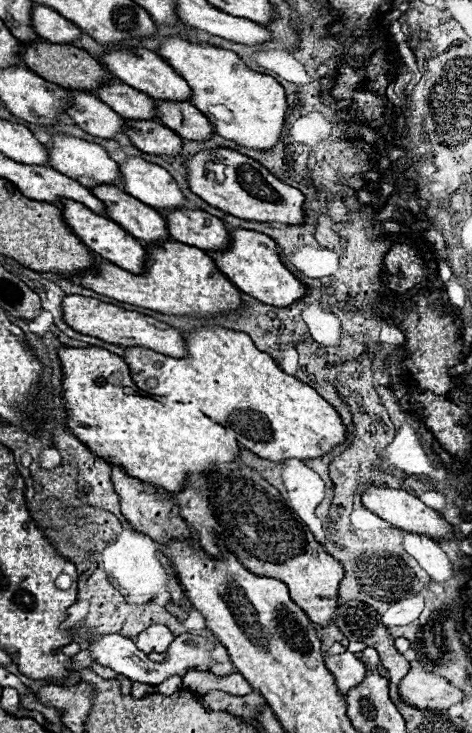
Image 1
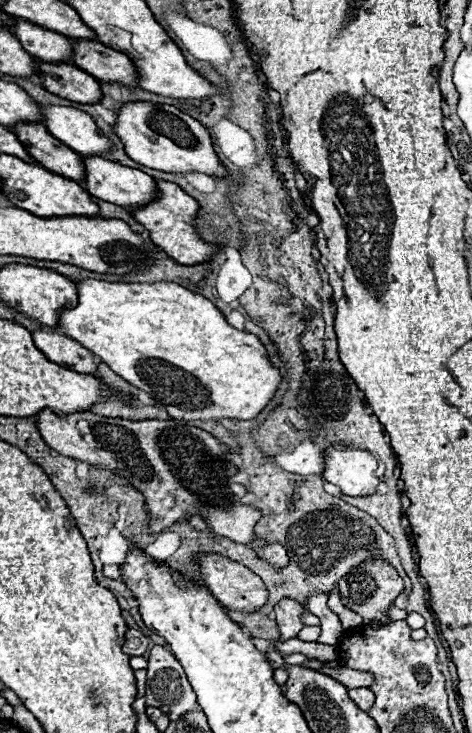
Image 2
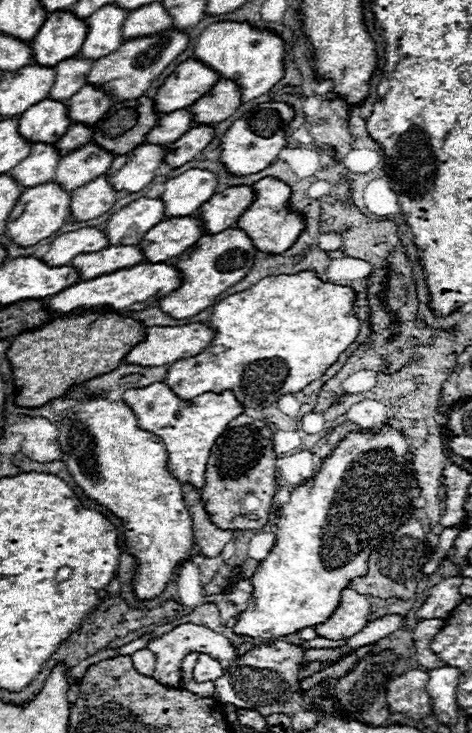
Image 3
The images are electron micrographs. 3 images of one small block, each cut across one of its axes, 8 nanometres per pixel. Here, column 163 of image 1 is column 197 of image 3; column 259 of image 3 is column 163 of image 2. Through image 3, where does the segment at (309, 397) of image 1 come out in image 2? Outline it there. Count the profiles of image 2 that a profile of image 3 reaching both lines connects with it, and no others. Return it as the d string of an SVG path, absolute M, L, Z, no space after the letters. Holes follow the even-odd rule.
M78 280L78 306L62 312L58 328L102 358L118 376L148 392L164 404L176 420L252 420L274 398L282 376L268 360L268 352L258 336L232 328L224 314L204 296L194 294L174 282L126 284L104 280Z

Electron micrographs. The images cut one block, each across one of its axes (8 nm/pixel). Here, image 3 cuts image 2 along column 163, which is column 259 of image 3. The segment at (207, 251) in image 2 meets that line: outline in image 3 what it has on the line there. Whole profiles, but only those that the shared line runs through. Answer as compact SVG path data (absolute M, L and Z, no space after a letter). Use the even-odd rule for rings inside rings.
M262 178L258 180L258 184L254 184L256 190L256 198L252 202L252 206L246 210L246 214L240 216L238 220L238 228L244 230L254 246L262 252L270 252L270 254L278 254L284 252L286 248L290 248L290 244L294 244L298 240L298 236L304 230L304 216L290 210L288 200L290 200L290 188L276 178Z

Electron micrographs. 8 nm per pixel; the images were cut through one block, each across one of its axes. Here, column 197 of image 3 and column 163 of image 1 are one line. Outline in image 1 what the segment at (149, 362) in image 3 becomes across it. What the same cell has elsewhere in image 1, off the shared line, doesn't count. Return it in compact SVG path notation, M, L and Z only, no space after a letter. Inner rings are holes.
M78 294L66 296L62 302L62 310L64 310L64 322L68 322L70 328L76 328L76 332L80 332L80 334L96 336L104 342L118 344L118 346L122 344L124 348L130 348L130 346L150 348L154 352L160 352L160 354L172 356L172 358L186 358L188 356L182 332L160 322L160 320L154 320L150 316L144 316L138 312L128 312L128 310L118 308L114 304L106 304L106 302L78 296Z

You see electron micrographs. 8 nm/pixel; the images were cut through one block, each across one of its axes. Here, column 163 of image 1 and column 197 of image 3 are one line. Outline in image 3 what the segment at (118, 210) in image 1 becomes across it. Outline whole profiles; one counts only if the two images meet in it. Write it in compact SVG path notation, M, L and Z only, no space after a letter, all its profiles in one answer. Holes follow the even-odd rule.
M176 216L150 228L138 246L148 262L166 262L196 244L200 236L204 228L198 216Z

